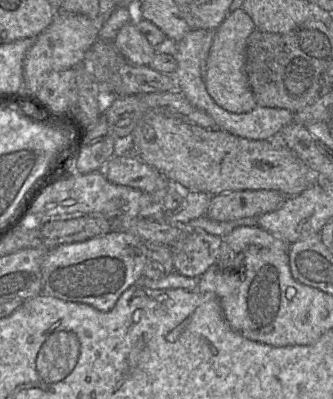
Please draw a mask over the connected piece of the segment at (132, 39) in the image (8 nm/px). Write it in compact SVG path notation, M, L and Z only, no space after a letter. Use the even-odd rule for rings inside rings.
M134 23L124 25L117 33L113 43L126 61L134 65L149 66L155 55L155 48Z

